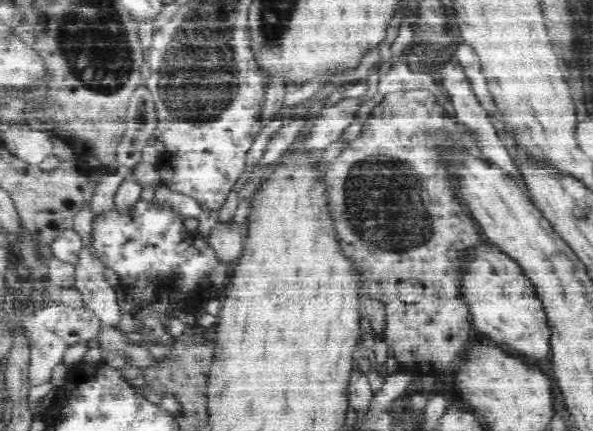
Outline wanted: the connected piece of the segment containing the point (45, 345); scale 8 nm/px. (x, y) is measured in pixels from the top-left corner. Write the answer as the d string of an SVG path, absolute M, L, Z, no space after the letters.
M50 304L23 317L21 327L30 349L30 364L26 370L26 381L29 386L49 382L52 368L63 362L65 351L80 342L95 339L101 333L103 326L100 317L87 305L74 308L64 304Z

